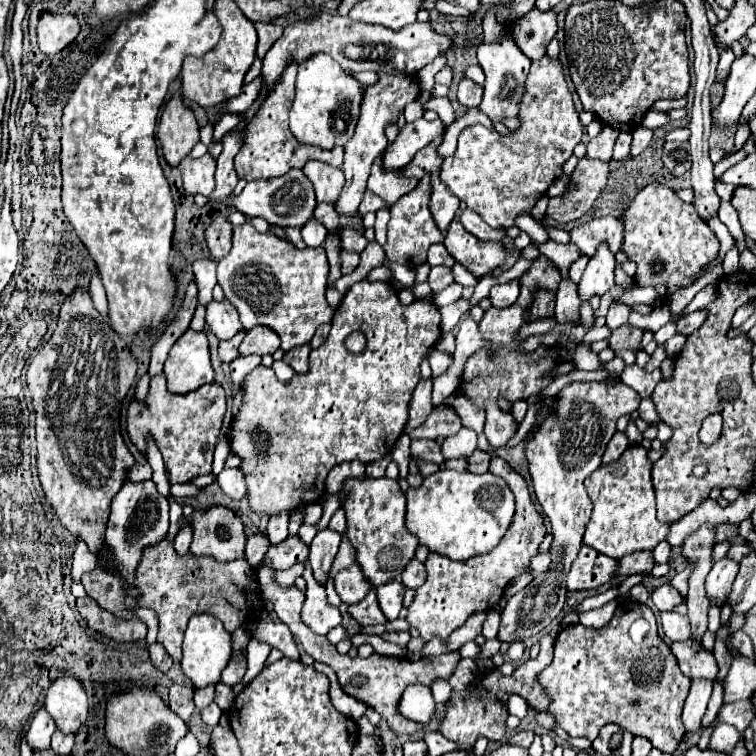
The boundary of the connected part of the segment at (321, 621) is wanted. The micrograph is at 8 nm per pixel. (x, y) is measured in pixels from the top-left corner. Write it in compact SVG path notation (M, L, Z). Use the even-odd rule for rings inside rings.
M305 561L305 571L303 577L307 581L307 599L303 605L303 613L301 619L303 623L317 635L327 635L333 627L341 625L341 613L337 607L331 607L327 603L327 595L325 595L325 587L319 585L313 579L311 573L311 565L307 565Z

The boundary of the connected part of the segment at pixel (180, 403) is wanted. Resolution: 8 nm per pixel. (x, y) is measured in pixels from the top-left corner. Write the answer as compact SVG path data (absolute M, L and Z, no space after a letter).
M161 373L151 379L145 405L139 405L137 401L129 405L127 429L133 443L141 451L145 451L145 439L147 439L147 433L151 433L165 459L169 481L187 483L195 475L211 473L213 449L223 423L223 415L225 415L225 391L221 385L209 383L187 395L173 395L167 391L165 375Z

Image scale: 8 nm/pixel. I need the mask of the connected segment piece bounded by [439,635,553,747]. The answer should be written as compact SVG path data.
M543 635L539 639L541 643L541 653L537 659L529 659L527 663L523 663L511 677L503 677L497 671L489 671L489 673L477 673L475 681L465 689L465 691L453 691L451 699L449 699L449 707L445 713L445 719L441 723L441 733L451 739L461 743L463 747L469 747L475 743L475 739L479 735L487 737L489 741L499 741L505 739L505 719L507 719L507 697L509 693L519 693L523 699L527 699L527 703L537 709L537 711L545 711L549 705L547 695L543 693L543 687L537 681L537 673L543 671L551 659L553 659L553 637L551 635Z

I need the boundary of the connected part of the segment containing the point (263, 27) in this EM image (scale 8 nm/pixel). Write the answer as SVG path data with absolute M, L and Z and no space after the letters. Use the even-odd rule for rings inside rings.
M257 21L257 23L255 23L255 29L257 29L257 35L259 35L257 57L263 59L265 53L271 49L271 45L281 37L283 27L277 27L275 23L261 23L261 21Z

